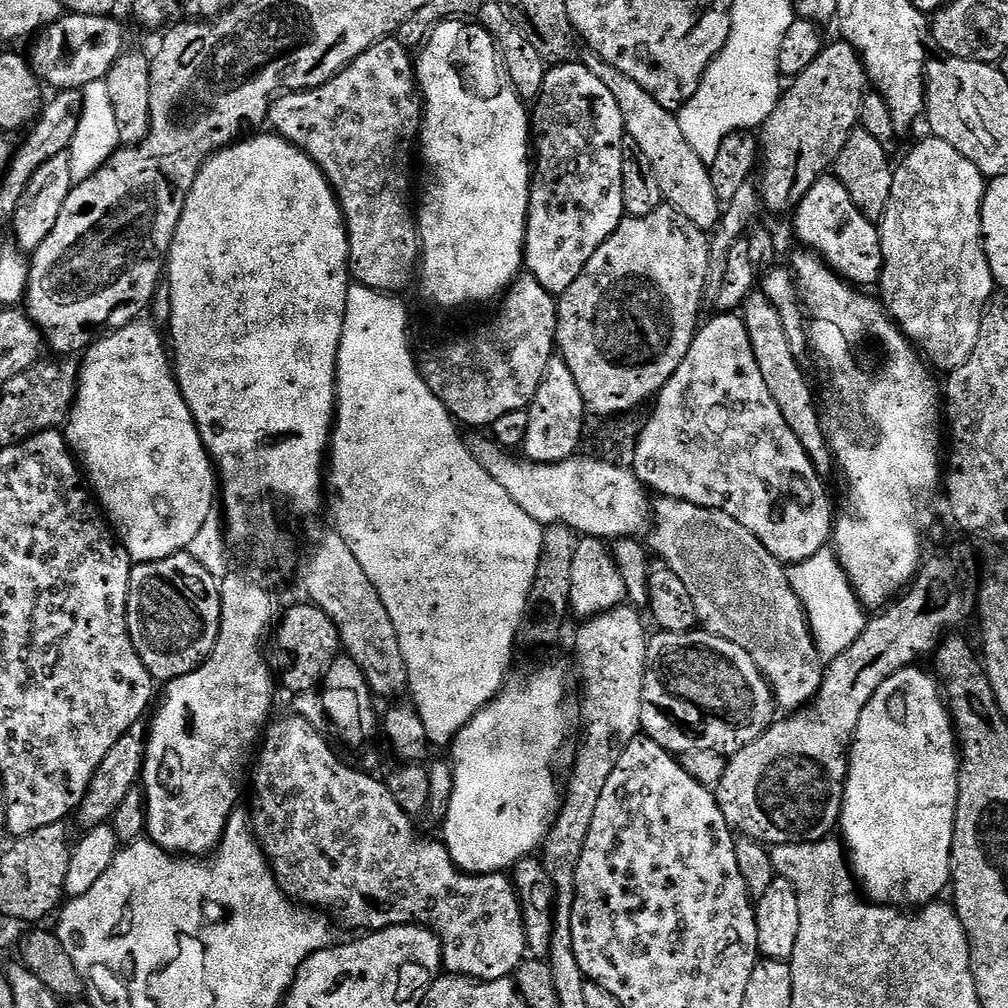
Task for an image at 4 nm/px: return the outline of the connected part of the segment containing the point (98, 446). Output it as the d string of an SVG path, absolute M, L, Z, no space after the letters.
M148 318L132 320L126 326L112 328L109 331L109 336L101 335L83 353L82 367L80 369L80 387L76 389L76 402L72 413L68 415L66 421L68 447L78 457L95 499L98 501L101 509L106 513L107 519L118 529L119 539L122 541L129 556L132 557L133 561L141 564L154 562L162 558L170 558L174 554L188 549L190 542L194 542L194 534L198 534L198 530L202 530L202 522L206 522L206 518L214 510L215 504L212 503L215 500L217 503L218 500L218 476L214 471L214 461L209 456L207 448L204 447L204 443L200 437L200 431L192 417L190 406L186 406L186 398L176 381L174 364L170 359L170 352L166 347L165 337L164 340L160 337L160 332L155 326L157 327Z

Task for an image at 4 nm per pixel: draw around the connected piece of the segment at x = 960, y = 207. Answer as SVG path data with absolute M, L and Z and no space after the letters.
M935 138L927 139L922 141L901 164L897 163L892 174L894 186L890 190L890 202L886 206L886 214L878 221L882 258L884 259L884 269L880 275L878 285L878 296L886 305L889 317L896 321L896 325L900 327L901 332L927 357L931 367L933 369L944 368L943 370L951 370L962 366L966 362L966 358L974 350L974 346L978 342L978 330L984 317L985 307L994 296L994 293L992 293L994 281L992 271L988 265L988 256L984 253L984 235L982 234L982 218L980 217L986 178L978 170L978 166L974 166L974 162L970 162L965 156L958 154L958 150L954 150L954 146L950 146L950 142L942 142Z

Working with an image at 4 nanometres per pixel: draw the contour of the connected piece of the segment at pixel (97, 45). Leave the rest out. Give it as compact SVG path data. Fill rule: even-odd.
M62 14L31 41L30 63L36 75L52 90L61 88L84 89L88 84L101 83L107 77L114 62L126 50L124 28L115 15L87 16L86 14Z

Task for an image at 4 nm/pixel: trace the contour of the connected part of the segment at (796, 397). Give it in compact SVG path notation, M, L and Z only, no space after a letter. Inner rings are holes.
M756 290L744 301L742 319L750 336L750 346L754 359L758 362L758 370L762 370L762 378L774 402L778 402L778 410L782 410L782 418L786 418L786 426L794 430L794 438L802 442L802 450L808 452L812 465L821 478L828 478L834 472L832 446L828 443L825 421L820 420L820 412L816 409L816 398L812 388L800 369L801 361L790 346L790 338L786 338L786 330L782 326L782 318L778 318L778 310L769 302L763 291Z

